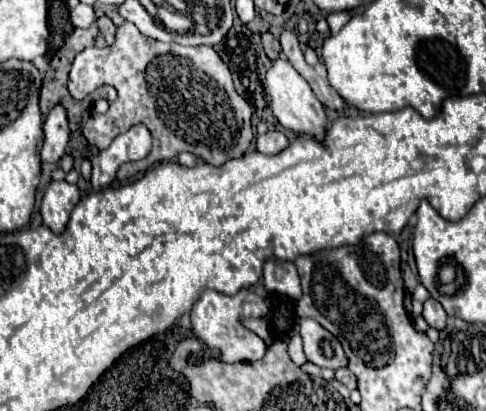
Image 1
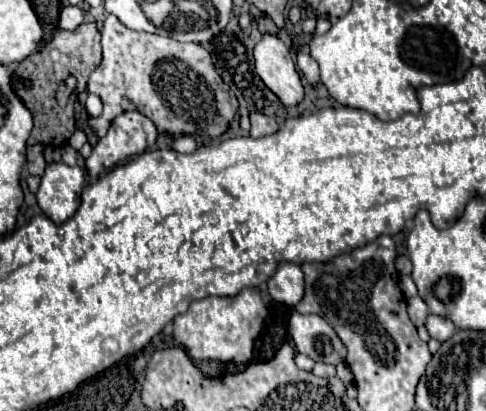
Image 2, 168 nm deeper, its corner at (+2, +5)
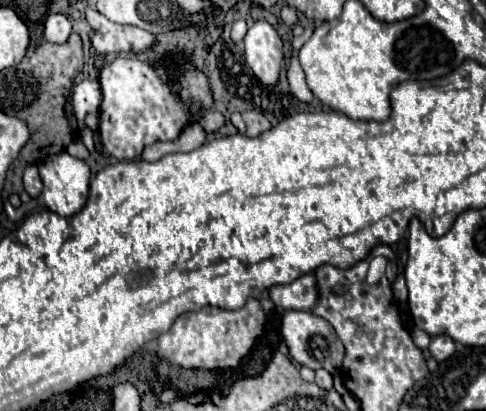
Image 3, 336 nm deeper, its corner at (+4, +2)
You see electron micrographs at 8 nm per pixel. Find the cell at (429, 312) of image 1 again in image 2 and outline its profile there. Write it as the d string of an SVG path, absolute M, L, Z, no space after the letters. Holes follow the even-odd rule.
M428 315L426 319L426 329L430 333L430 337L438 339L438 341L446 341L448 337L452 337L452 333L456 331L456 325L446 319L446 317L434 317L434 315Z

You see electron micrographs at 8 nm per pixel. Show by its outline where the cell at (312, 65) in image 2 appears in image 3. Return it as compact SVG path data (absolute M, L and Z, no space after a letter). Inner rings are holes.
M292 58L292 60L290 60L288 84L290 84L290 90L296 94L298 100L302 100L302 102L312 102L314 94L310 92L308 84L306 84L306 76L304 76L304 70L302 70L298 58Z

